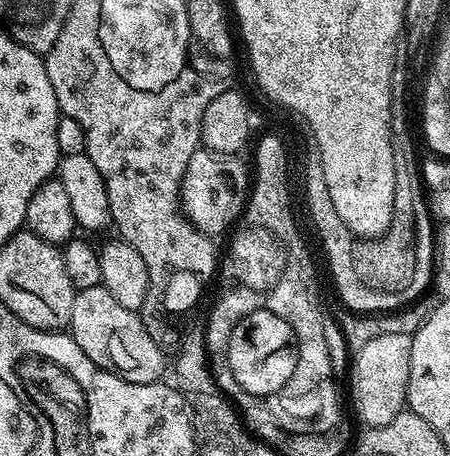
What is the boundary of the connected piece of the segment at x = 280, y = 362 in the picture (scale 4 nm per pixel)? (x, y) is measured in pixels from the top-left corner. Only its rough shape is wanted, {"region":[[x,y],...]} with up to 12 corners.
{"region":[[262,308],[235,324],[231,371],[248,393],[280,395],[297,363],[287,320]]}

